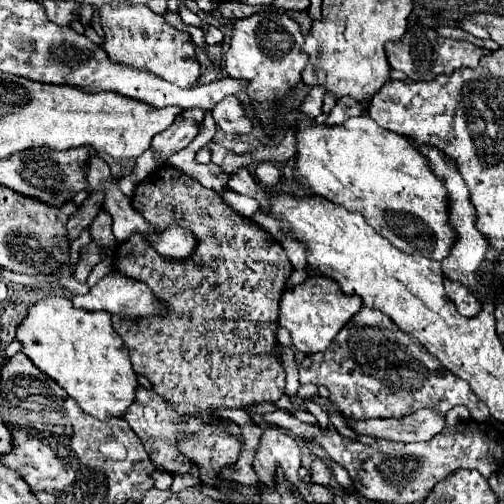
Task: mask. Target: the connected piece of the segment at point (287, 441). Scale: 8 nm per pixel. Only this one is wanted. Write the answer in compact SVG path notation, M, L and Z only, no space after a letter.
M264 428L260 446L254 456L254 470L258 474L258 480L272 490L276 486L276 470L280 468L284 472L284 478L296 486L300 464L302 456L298 442L280 428Z

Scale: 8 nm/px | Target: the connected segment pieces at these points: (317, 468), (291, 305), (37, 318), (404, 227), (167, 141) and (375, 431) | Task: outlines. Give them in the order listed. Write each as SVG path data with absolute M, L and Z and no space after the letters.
M316 458L316 460L312 462L312 466L310 466L310 478L312 478L312 482L316 482L316 484L320 484L320 486L330 486L332 474L330 474L330 470L326 468L326 464L324 464L320 458Z
M312 274L302 284L296 284L282 294L280 326L290 332L294 348L298 352L314 354L326 350L334 336L338 334L338 330L346 324L346 320L350 320L360 308L362 300L358 300L358 296L346 296L340 290L338 282L322 274Z
M64 296L48 298L30 306L16 338L34 366L64 388L86 414L98 420L120 418L134 404L136 372L126 344L112 328L108 312L82 312Z
M300 112L288 114L288 124L298 122L298 144L296 144L296 176L306 184L312 194L318 194L350 212L360 212L364 220L380 232L392 246L408 254L420 254L430 260L444 260L454 244L454 228L448 222L450 194L444 180L434 176L428 160L418 154L418 148L404 136L386 132L374 120L366 116L350 118L338 128L316 126L310 118Z
M202 108L182 110L178 114L178 120L166 132L158 134L152 140L152 150L156 152L156 156L166 164L172 154L186 148L198 134L198 128L206 114L208 114L208 110L202 110Z
M420 408L396 420L366 420L366 422L346 420L346 422L356 434L386 438L394 442L426 442L434 438L438 432L442 432L442 428L446 426L446 414L432 408Z

